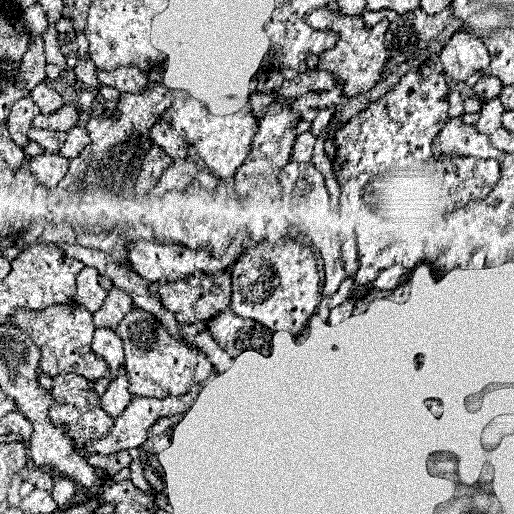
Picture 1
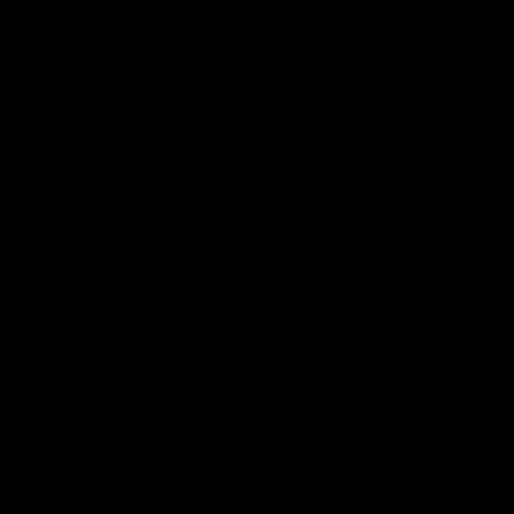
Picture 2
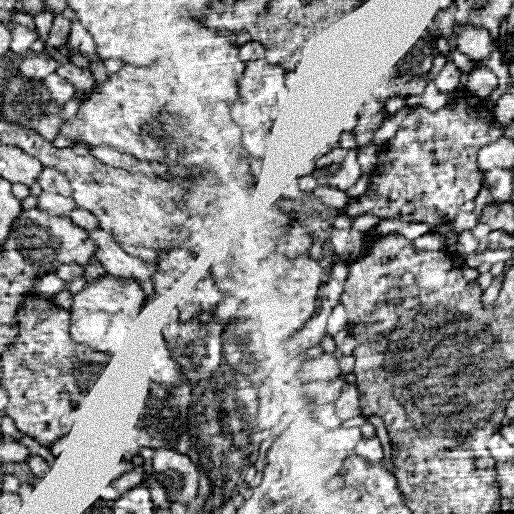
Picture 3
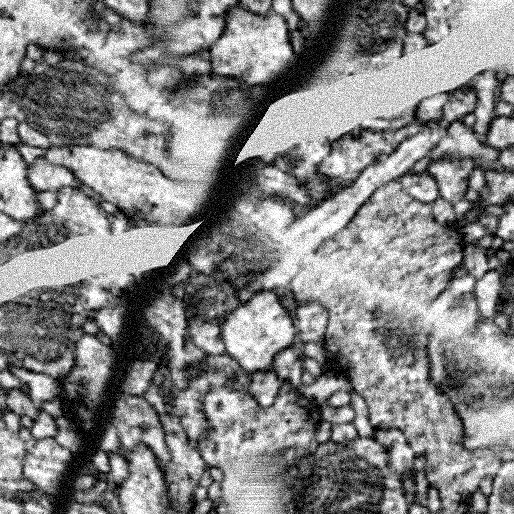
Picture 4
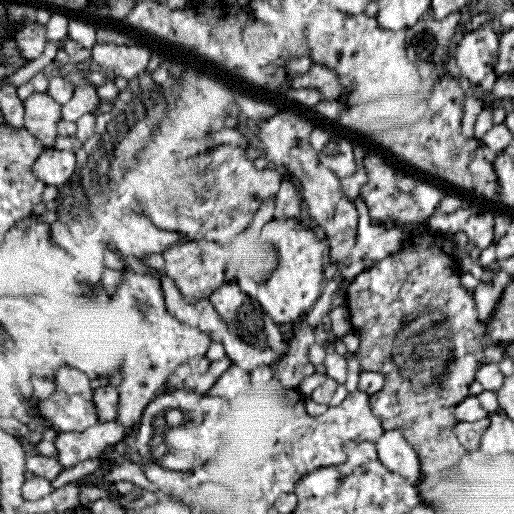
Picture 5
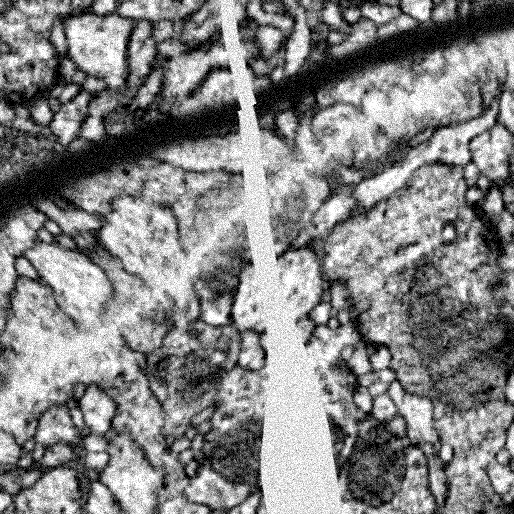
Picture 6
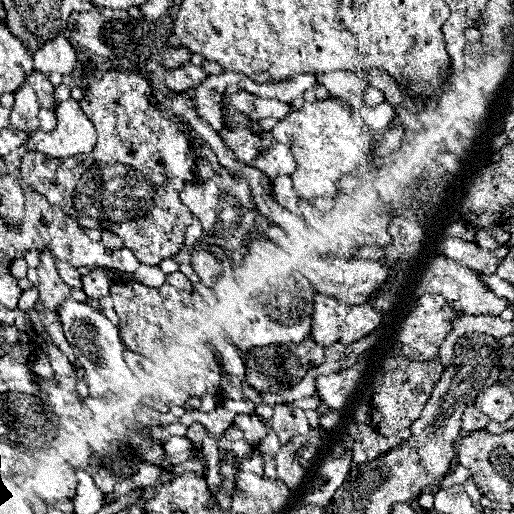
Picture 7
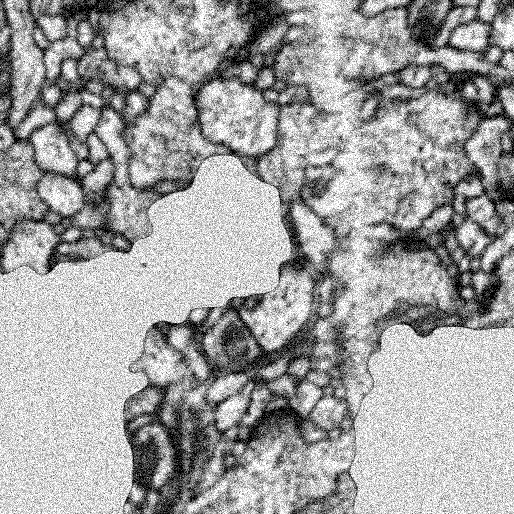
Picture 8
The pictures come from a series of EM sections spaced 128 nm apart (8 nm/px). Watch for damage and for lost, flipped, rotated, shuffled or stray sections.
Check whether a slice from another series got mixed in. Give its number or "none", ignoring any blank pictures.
none

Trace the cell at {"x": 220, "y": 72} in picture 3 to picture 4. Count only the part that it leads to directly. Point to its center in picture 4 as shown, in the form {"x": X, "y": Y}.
{"x": 256, "y": 51}

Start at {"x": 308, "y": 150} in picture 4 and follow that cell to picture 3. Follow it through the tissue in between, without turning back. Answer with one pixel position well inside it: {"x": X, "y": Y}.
{"x": 338, "y": 169}

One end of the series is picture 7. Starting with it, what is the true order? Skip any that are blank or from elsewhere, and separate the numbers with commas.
7, 1, 5, 8, 3, 6, 4

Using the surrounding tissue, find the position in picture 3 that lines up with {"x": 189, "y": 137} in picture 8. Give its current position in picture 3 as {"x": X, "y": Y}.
{"x": 174, "y": 121}

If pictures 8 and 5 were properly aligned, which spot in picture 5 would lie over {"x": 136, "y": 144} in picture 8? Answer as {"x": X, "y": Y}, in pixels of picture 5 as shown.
{"x": 135, "y": 119}

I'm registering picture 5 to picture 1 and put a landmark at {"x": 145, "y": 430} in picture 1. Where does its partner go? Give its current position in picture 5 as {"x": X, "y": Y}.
{"x": 147, "y": 413}

